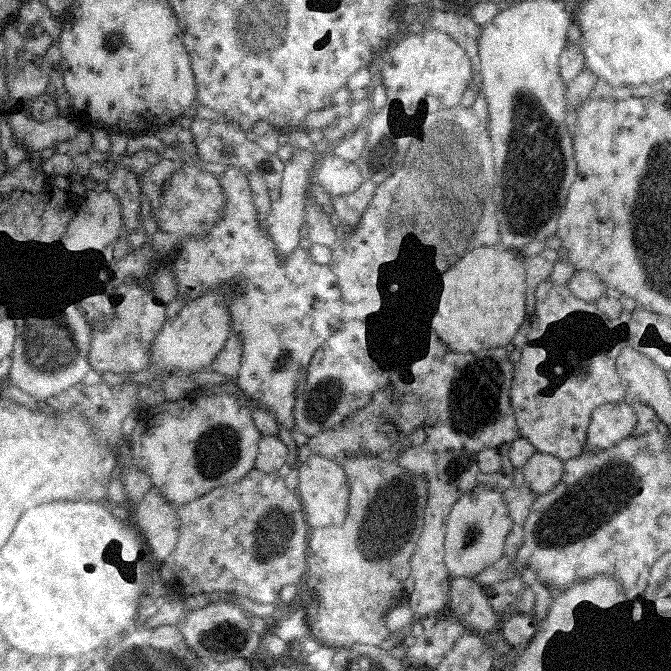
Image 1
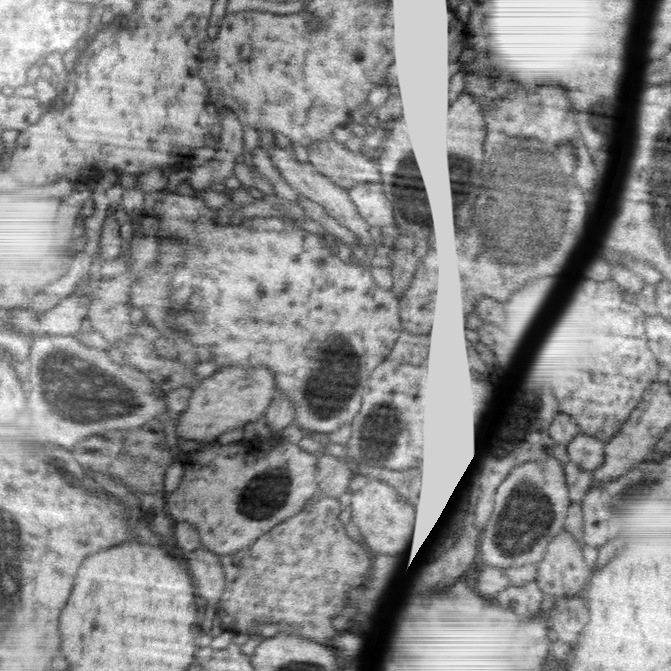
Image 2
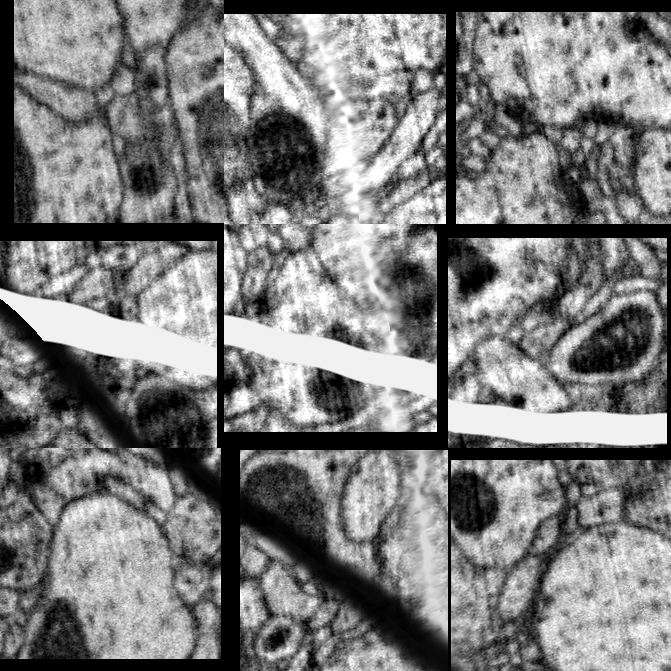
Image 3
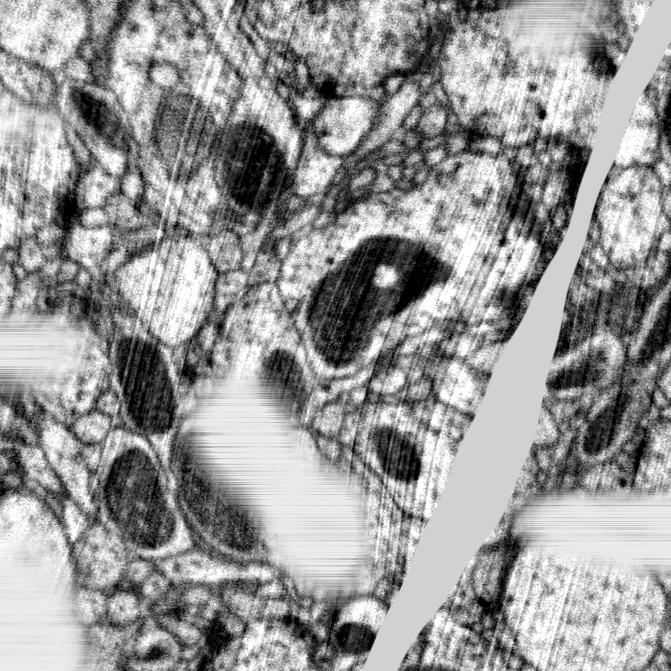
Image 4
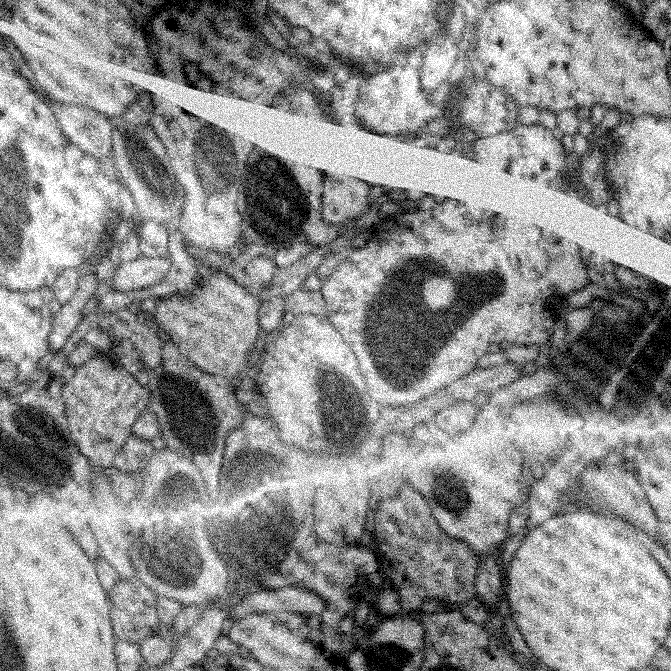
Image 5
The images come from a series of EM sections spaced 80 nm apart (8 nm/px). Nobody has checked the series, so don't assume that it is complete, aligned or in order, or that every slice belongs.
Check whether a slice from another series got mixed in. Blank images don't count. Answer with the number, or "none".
none

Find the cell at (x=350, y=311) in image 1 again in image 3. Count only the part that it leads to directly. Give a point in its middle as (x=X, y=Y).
(x=216, y=75)

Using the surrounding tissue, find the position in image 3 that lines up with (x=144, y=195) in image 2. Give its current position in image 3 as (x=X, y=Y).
(x=560, y=143)

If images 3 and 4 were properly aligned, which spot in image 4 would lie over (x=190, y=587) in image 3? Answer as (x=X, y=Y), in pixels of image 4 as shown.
(x=89, y=608)

